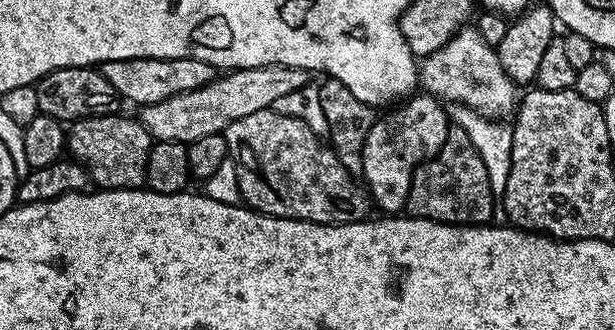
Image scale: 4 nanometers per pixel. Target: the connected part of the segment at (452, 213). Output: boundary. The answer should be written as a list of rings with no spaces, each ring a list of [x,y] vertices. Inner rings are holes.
[[[451,126],[444,145],[425,163],[421,163],[412,177],[412,185],[408,189],[408,201],[404,208],[405,214],[411,219],[427,219],[433,223],[465,223],[467,225],[486,225],[496,211],[496,196],[490,184],[490,174],[484,165],[484,157],[472,145],[465,126]]]

